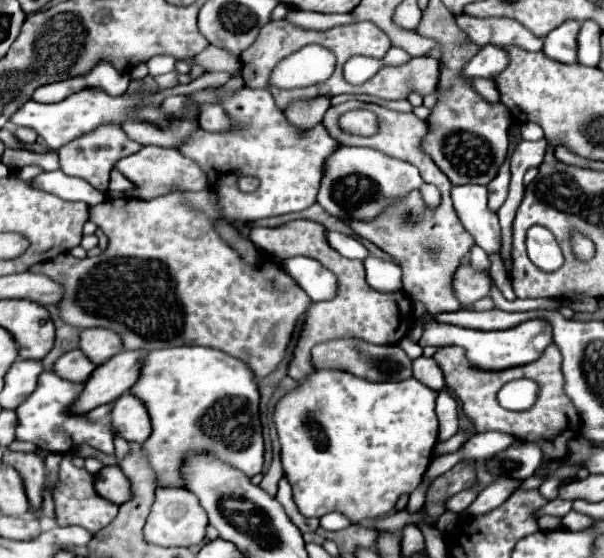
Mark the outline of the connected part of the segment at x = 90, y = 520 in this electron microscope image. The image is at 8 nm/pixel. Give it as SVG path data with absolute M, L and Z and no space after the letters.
M65 454L59 470L59 484L53 490L53 500L55 500L55 518L59 526L81 526L89 530L91 534L97 534L101 528L113 522L117 516L117 504L101 498L95 490L95 476L89 474L85 468L73 466L73 454Z

